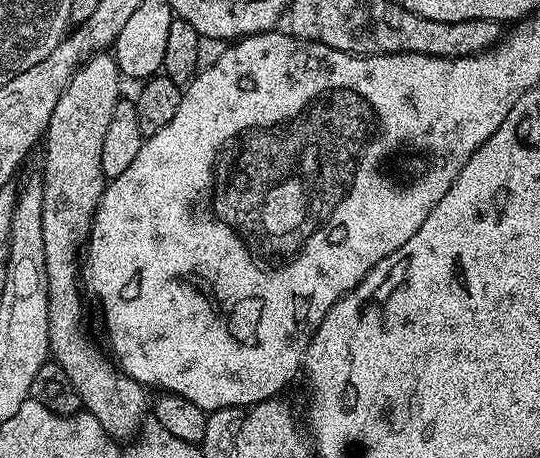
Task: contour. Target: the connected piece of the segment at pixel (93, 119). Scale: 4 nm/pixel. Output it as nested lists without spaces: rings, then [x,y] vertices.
[[[97,52],[96,55],[82,65],[82,67],[74,74],[74,78],[70,78],[70,82],[66,86],[66,90],[62,90],[62,98],[58,98],[58,106],[54,106],[54,114],[50,114],[50,122],[48,123],[48,131],[42,137],[42,148],[44,146],[44,172],[42,171],[42,179],[44,182],[44,194],[42,200],[42,238],[46,245],[46,282],[48,283],[48,297],[50,298],[50,334],[48,335],[48,346],[50,356],[55,363],[62,366],[62,370],[66,370],[66,374],[70,377],[70,382],[74,382],[74,390],[78,390],[78,398],[80,399],[83,411],[89,412],[94,418],[98,418],[98,422],[102,426],[102,430],[106,430],[106,434],[110,434],[115,440],[128,442],[139,433],[142,425],[145,423],[146,415],[144,411],[149,411],[150,396],[146,391],[145,385],[138,383],[134,378],[130,378],[125,372],[121,372],[119,367],[110,359],[109,353],[103,347],[96,348],[94,341],[88,337],[88,328],[84,325],[84,296],[80,293],[80,284],[82,288],[82,253],[85,251],[88,243],[88,236],[92,232],[92,219],[96,213],[96,207],[100,205],[100,199],[104,193],[104,185],[106,183],[102,174],[102,141],[106,138],[106,126],[110,126],[110,118],[114,115],[114,106],[122,99],[120,92],[120,83],[122,77],[120,68],[116,65],[115,55],[108,52]]]

